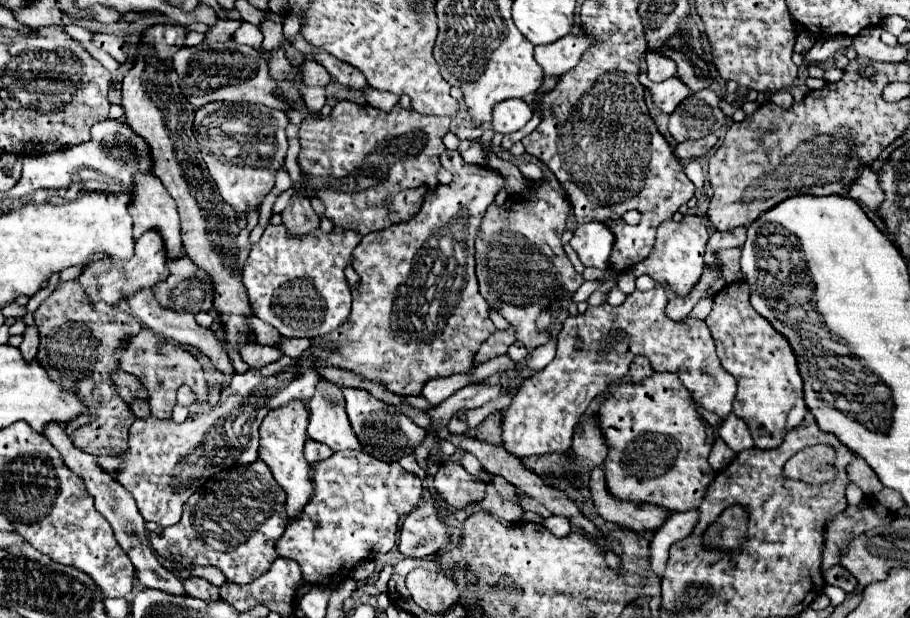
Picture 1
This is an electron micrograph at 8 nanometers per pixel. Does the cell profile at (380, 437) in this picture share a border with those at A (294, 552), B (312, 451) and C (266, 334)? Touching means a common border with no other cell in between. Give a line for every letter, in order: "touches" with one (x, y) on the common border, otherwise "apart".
A: touches (377, 458)
B: apart
C: apart

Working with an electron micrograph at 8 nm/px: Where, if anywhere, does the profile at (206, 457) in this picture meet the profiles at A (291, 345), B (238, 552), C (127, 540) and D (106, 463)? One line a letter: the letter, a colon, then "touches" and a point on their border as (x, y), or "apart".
A: touches (292, 357)
B: touches (187, 500)
C: touches (132, 498)
D: touches (119, 464)

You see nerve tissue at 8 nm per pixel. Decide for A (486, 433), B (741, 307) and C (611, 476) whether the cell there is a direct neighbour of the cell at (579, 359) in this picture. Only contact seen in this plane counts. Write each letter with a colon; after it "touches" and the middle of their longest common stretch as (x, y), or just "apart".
A: touches (500, 431)
B: touches (721, 363)
C: touches (681, 383)

